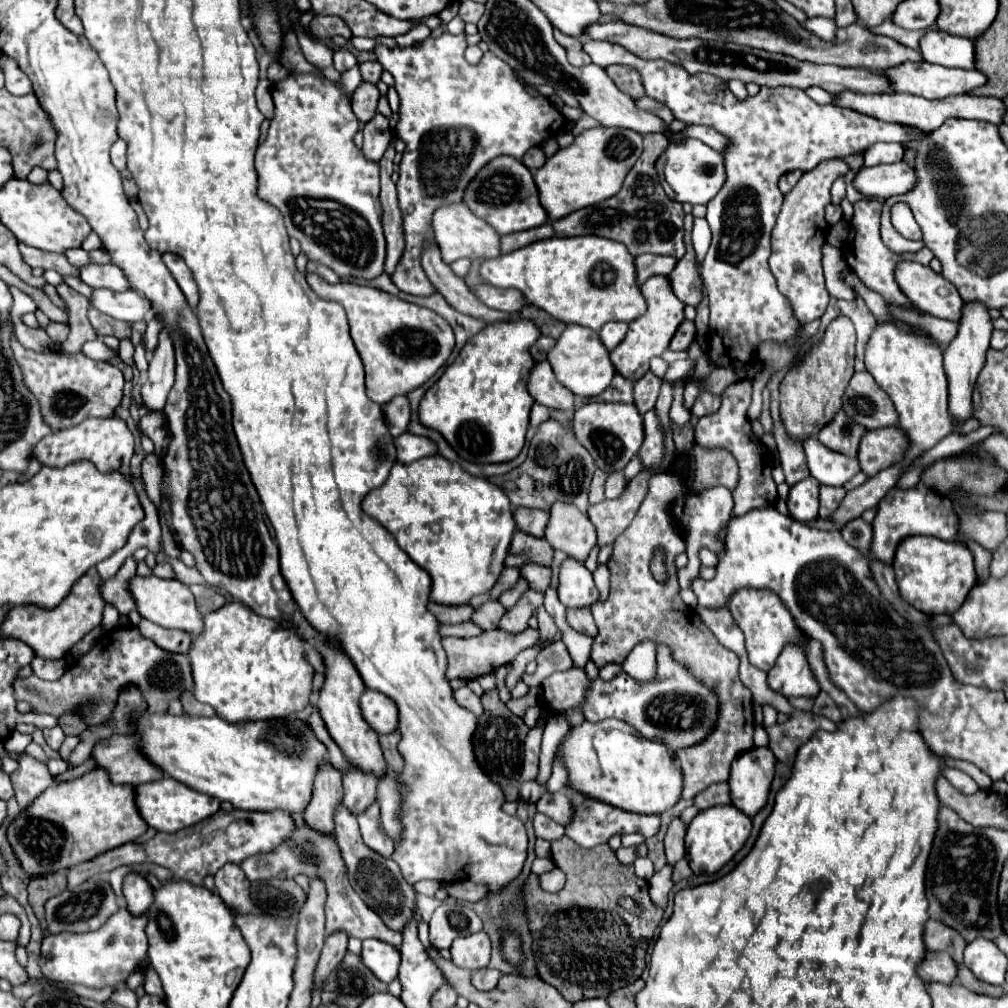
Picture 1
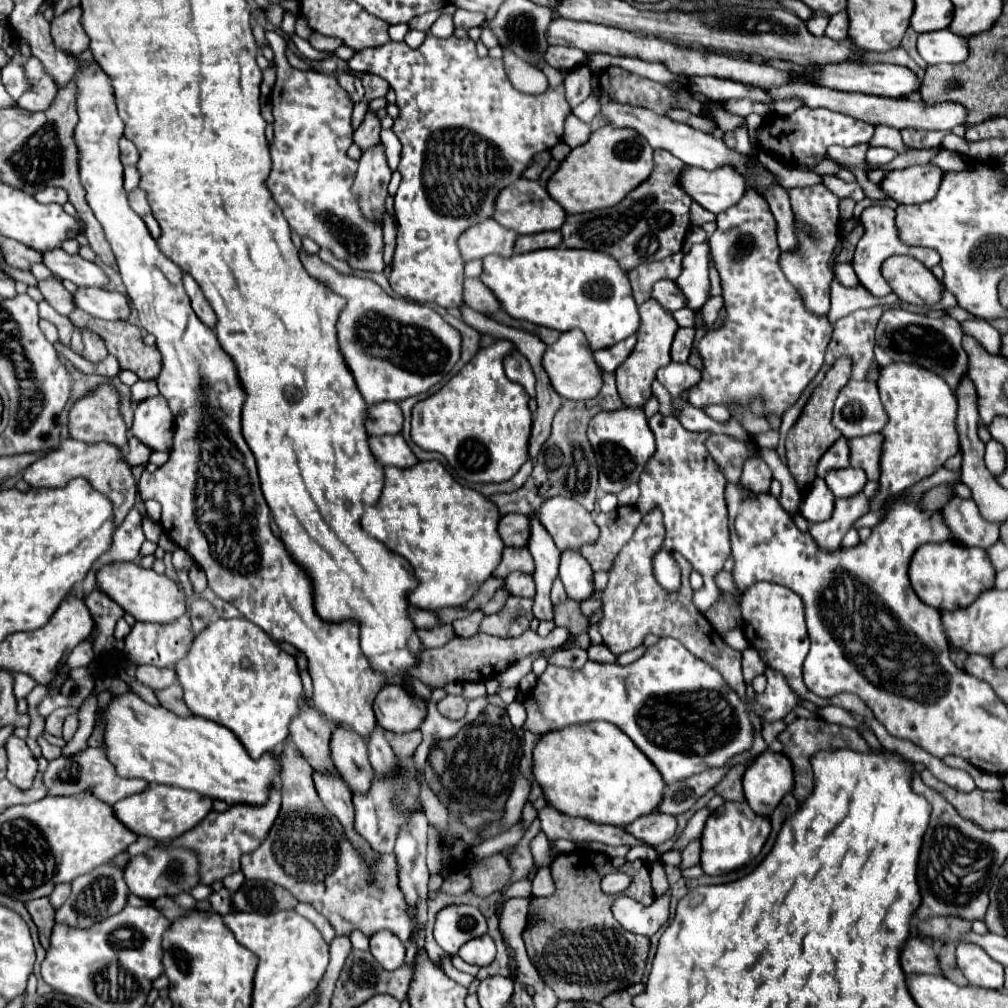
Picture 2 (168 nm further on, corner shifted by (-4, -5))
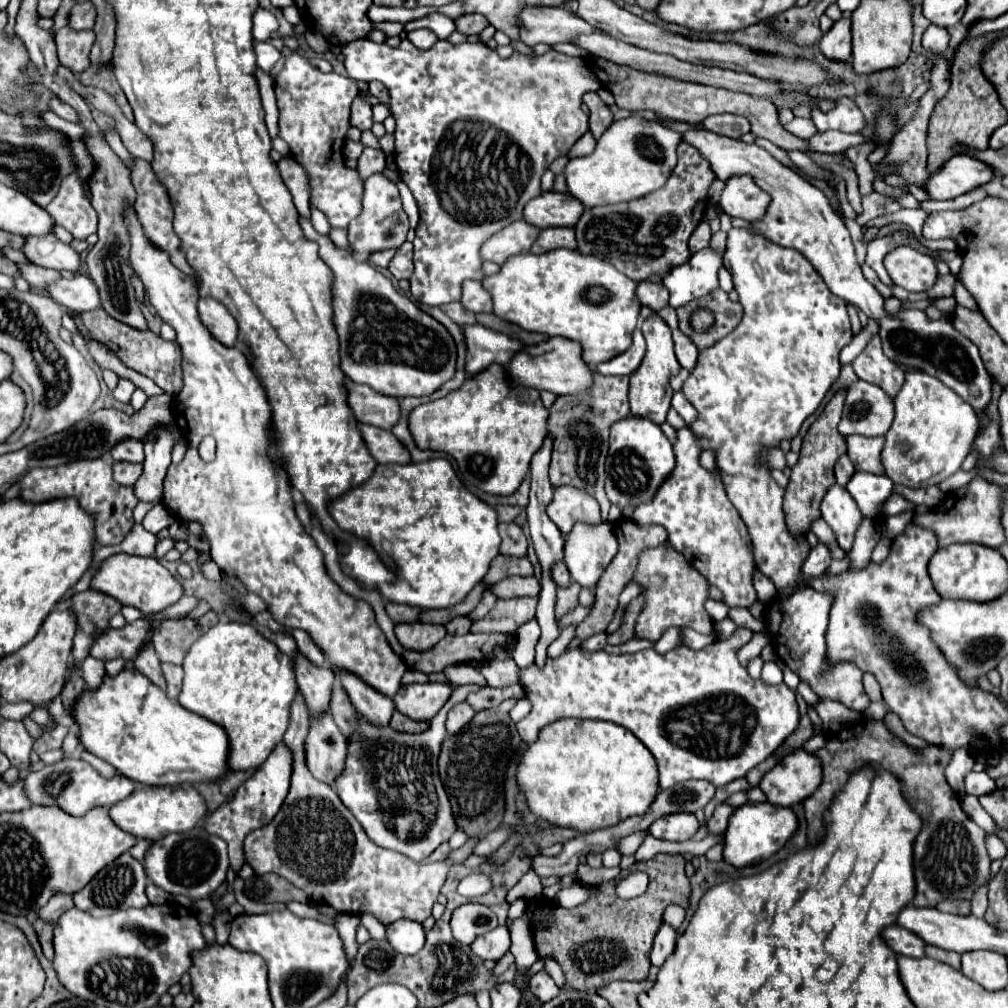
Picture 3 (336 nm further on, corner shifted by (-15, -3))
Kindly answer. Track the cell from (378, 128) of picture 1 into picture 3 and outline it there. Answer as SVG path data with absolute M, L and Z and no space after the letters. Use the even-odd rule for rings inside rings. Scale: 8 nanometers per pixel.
M383 174L371 176L371 180L367 180L361 214L349 222L347 232L349 232L347 238L349 238L351 250L361 256L369 256L373 252L389 250L389 248L397 250L405 242L409 232L409 218L401 208L397 186L391 180L387 180Z

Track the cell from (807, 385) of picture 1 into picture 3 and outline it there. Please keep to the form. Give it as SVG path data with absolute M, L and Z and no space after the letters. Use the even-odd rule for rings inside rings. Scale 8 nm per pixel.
M845 392L835 394L833 400L821 412L821 416L811 424L807 436L803 438L801 456L799 456L799 462L791 470L791 478L789 478L789 486L785 490L785 502L783 502L785 522L793 536L805 536L811 530L811 524L821 518L819 504L821 504L825 492L835 484L833 466L835 466L837 458L845 454L845 448L847 448L847 444L843 444L845 438L839 436L839 430L837 430L843 404L845 404Z

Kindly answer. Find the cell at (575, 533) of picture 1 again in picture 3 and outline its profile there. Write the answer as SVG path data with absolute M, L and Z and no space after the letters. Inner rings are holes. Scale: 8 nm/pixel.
M557 486L553 500L547 506L547 516L555 522L555 526L567 534L571 532L575 522L599 524L599 504L587 492L573 486Z

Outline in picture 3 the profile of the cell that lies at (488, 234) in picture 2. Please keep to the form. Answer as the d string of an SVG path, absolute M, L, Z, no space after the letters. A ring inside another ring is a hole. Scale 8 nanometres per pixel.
M525 220L513 222L503 230L499 230L495 236L491 236L487 244L483 244L481 256L483 260L489 260L501 266L509 256L529 252L537 236L539 236L539 228L535 228L533 224Z

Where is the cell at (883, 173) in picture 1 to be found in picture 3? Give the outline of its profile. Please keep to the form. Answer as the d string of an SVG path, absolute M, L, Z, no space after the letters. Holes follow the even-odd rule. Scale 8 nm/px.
M955 156L927 180L927 194L933 200L951 200L967 194L993 178L993 168L971 156Z

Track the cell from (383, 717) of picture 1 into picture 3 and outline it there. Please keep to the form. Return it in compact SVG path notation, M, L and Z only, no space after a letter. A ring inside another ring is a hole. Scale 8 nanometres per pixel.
M427 682L427 684L407 684L401 686L395 694L393 702L399 712L413 720L431 720L439 708L449 700L451 686L443 682Z

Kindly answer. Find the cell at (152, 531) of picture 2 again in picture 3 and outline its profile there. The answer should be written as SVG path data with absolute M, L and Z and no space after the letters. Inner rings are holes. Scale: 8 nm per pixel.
M159 502L143 518L143 528L149 530L151 534L157 534L161 528L169 526L173 520L175 520L175 514L163 502Z

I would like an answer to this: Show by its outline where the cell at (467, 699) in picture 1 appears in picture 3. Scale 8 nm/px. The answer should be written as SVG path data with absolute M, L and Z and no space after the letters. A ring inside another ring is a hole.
M461 702L461 704L455 704L449 714L447 714L447 722L445 722L445 728L449 734L455 734L459 732L471 718L475 716L473 708L467 704L467 702Z

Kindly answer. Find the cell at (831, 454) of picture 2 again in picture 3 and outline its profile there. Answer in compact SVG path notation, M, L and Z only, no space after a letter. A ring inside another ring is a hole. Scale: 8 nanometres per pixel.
M841 456L839 460L837 460L837 464L835 464L835 476L837 476L837 484L839 486L847 486L847 482L851 480L851 476L853 476L853 464L851 464L851 460L847 458L847 456Z

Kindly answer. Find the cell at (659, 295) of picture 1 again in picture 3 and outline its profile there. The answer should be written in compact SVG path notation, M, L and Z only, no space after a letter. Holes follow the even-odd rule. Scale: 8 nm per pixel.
M653 314L651 320L641 322L641 332L643 332L643 336L647 340L647 352L645 352L643 364L631 374L629 408L631 408L631 416L649 418L649 420L653 420L655 424L661 426L665 422L665 418L667 418L667 412L671 408L671 398L673 398L673 388L669 384L669 378L673 374L677 374L679 362L675 360L675 354L673 354L671 330L657 314Z

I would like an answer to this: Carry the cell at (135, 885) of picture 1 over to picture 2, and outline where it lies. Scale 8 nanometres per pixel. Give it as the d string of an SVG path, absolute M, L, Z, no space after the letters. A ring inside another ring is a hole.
M156 846L142 856L134 856L132 862L128 862L128 866L124 868L124 880L132 894L148 902L154 902L160 896L174 894L174 888L178 888L178 892L184 892L184 890L188 892L198 884L196 854L192 854L192 850L168 850L168 848Z

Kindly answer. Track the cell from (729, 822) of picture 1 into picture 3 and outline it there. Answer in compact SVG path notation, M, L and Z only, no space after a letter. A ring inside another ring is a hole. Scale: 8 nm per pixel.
M769 802L743 804L735 810L735 816L731 816L731 824L727 826L723 858L737 868L751 866L757 860L765 860L787 844L787 840L795 834L797 826L799 826L797 814L791 808L781 808Z

